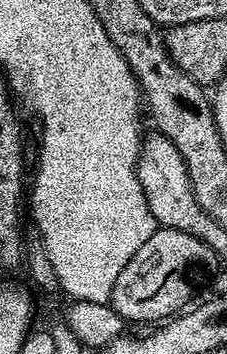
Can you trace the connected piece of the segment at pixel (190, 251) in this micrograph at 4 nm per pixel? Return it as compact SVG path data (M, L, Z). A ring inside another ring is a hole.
M158 228L134 256L130 264L122 268L118 280L114 280L114 292L110 299L112 311L123 318L125 323L156 322L167 320L183 311L191 296L188 287L188 265L204 262L210 258L208 245L202 240L174 228ZM160 318L160 319L159 319Z

